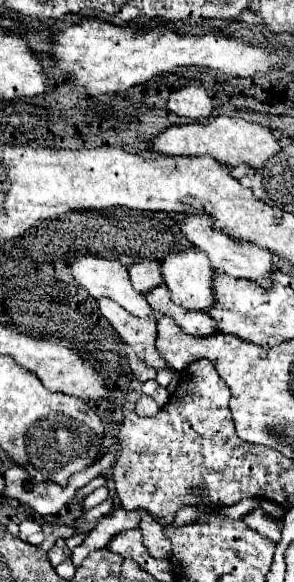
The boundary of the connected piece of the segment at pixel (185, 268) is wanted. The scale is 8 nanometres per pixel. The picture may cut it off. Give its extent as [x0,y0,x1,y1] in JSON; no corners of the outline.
[161,247,213,311]

